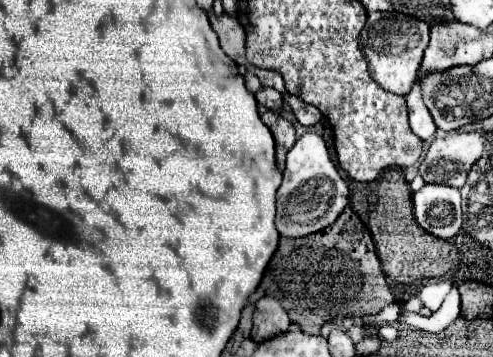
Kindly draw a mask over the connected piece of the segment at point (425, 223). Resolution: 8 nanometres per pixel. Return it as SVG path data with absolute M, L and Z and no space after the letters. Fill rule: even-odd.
M423 185L413 195L413 213L417 223L439 239L451 239L461 229L459 189L443 185Z

